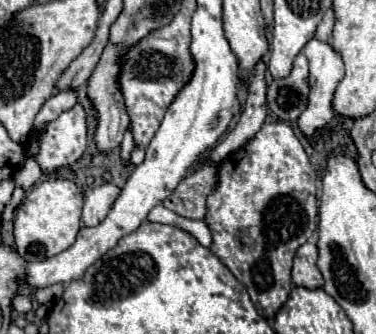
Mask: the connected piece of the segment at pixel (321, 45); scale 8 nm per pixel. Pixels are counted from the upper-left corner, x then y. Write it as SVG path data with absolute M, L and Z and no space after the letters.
M311 40L307 42L307 46L303 48L305 56L309 58L309 70L311 70L311 76L309 76L309 104L307 108L303 110L303 114L297 118L297 126L299 130L303 132L303 136L307 140L311 140L317 132L321 132L335 116L333 108L331 108L331 98L333 98L333 92L337 88L337 84L341 82L343 78L343 62L339 58L339 54L325 42L319 42L319 40Z

